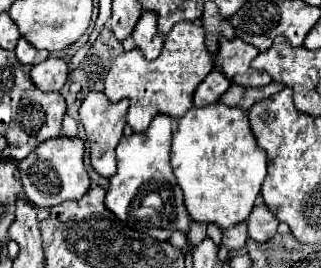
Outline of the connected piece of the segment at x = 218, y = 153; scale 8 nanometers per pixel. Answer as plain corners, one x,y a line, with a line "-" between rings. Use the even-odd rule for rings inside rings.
221,102
205,108
193,106
173,132
171,166
185,196
191,220
229,228
247,220
267,174
267,156
259,148
247,114

